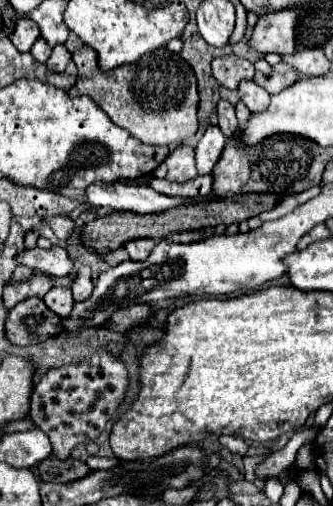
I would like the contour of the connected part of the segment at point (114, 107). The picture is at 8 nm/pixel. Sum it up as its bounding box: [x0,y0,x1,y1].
[69,46,197,146]

